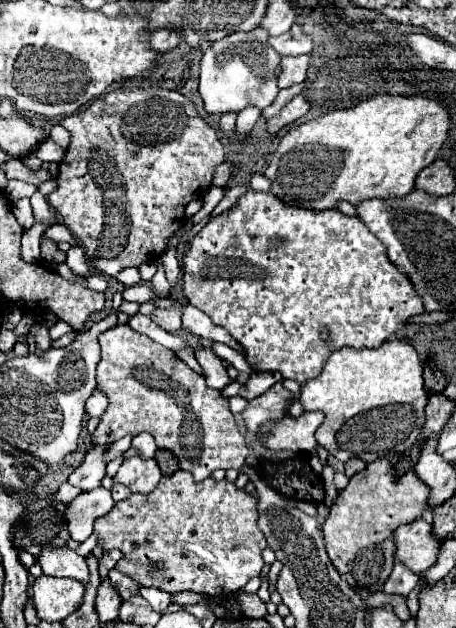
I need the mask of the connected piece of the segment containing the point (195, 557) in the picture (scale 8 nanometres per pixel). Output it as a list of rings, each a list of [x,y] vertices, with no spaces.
[[[178,469],[174,475],[162,477],[152,493],[132,493],[126,501],[116,503],[106,517],[96,521],[94,531],[100,535],[98,545],[102,545],[104,551],[120,549],[124,553],[124,559],[118,561],[116,569],[134,577],[140,587],[158,587],[168,593],[194,591],[208,597],[228,597],[242,591],[264,567],[262,551],[266,549],[266,537],[258,529],[256,505],[258,497],[250,495],[246,489],[238,489],[234,481],[214,481],[208,477],[206,481],[196,483],[190,471]]]

